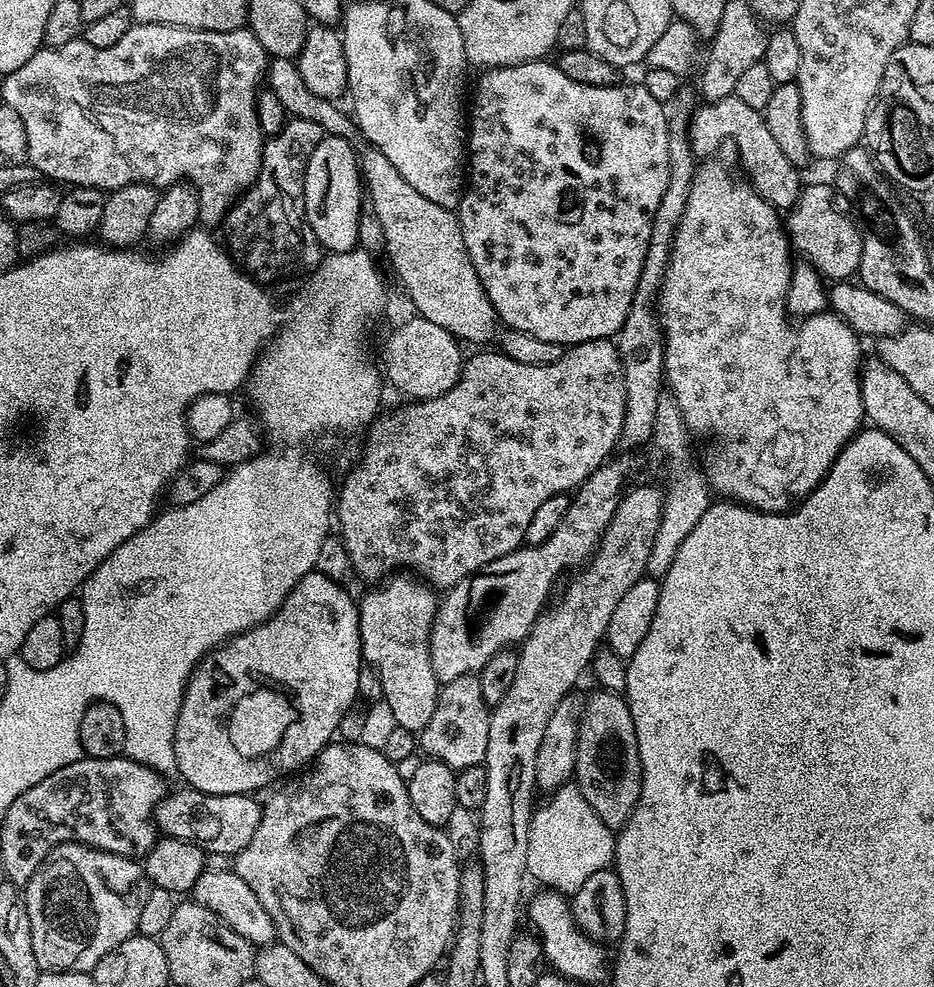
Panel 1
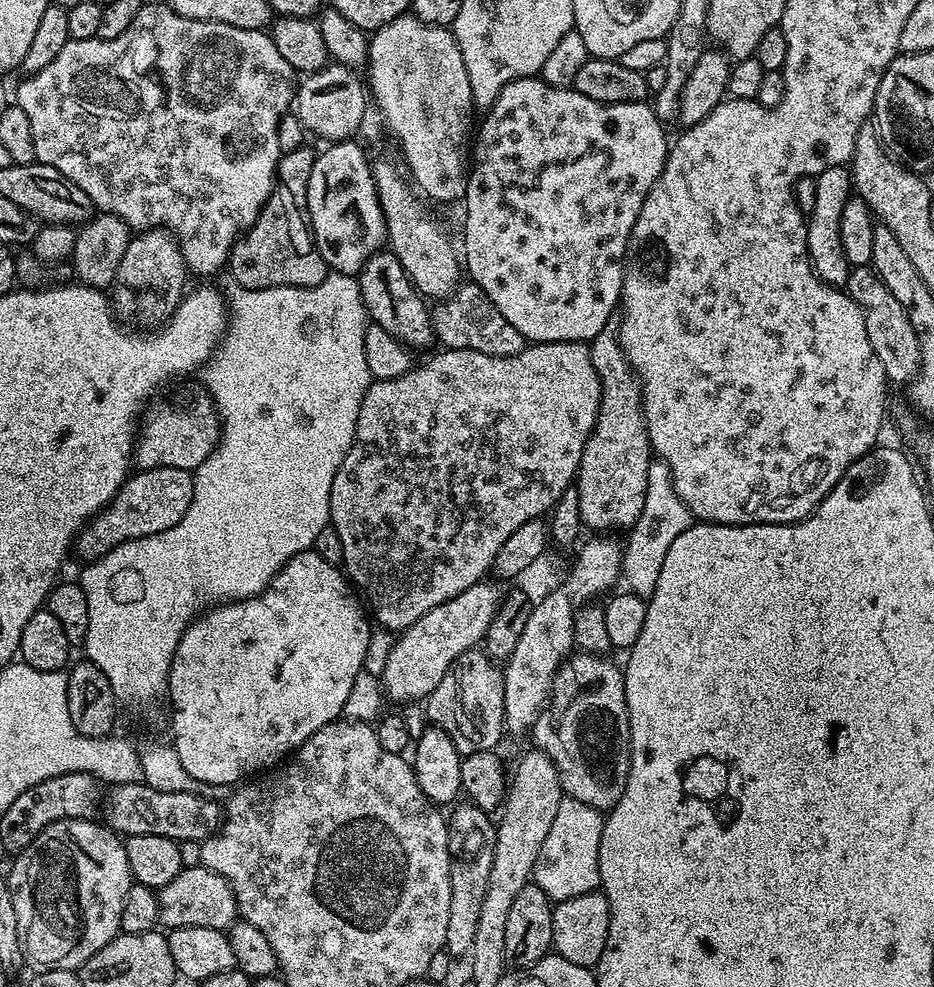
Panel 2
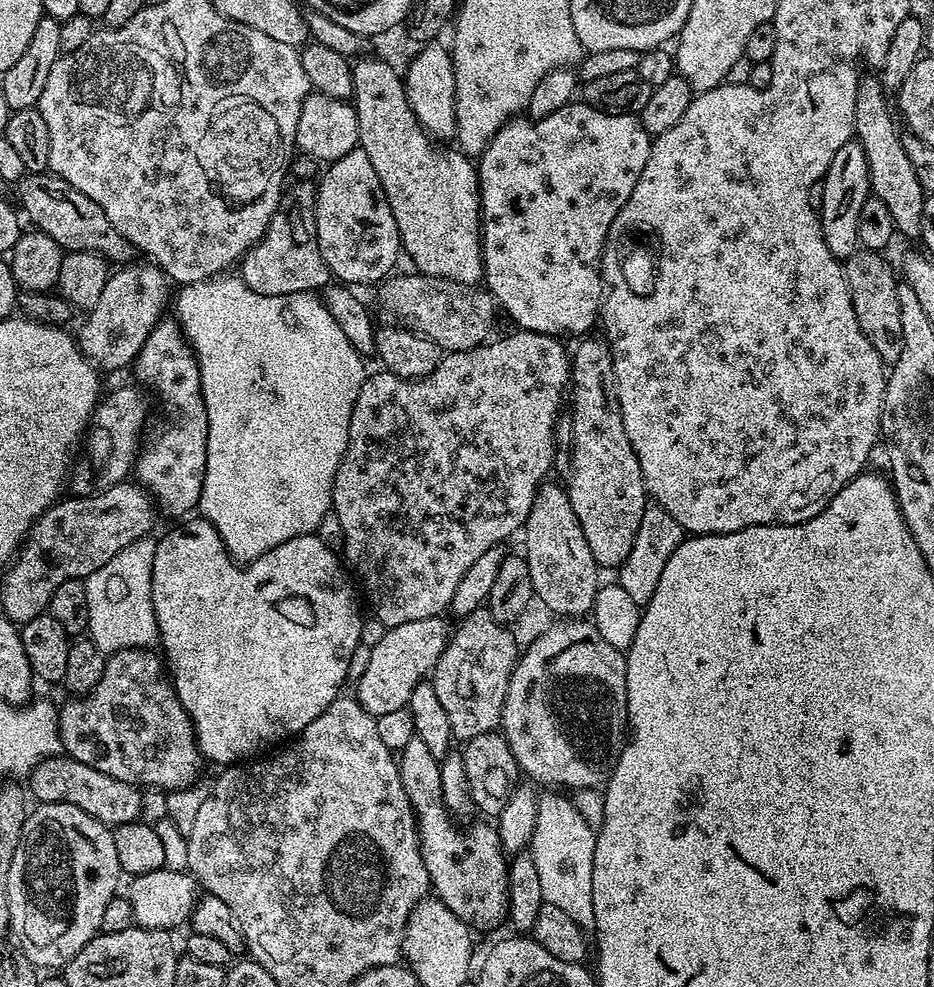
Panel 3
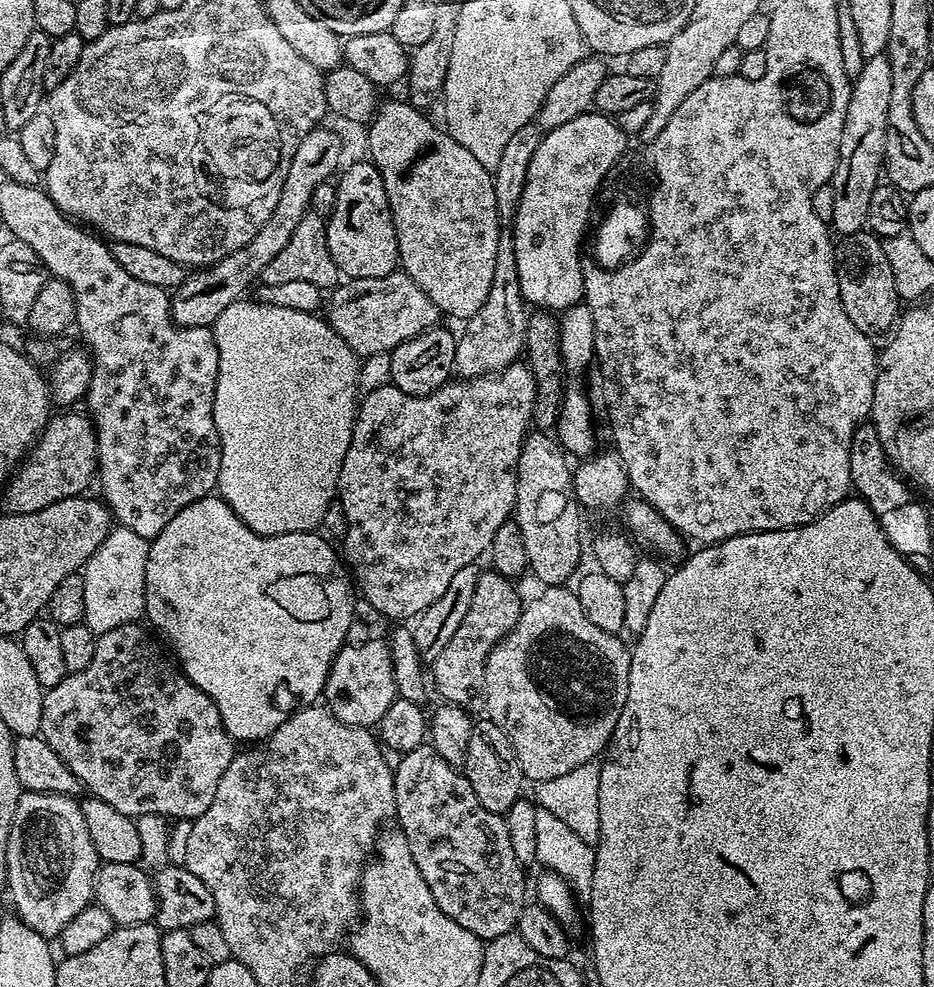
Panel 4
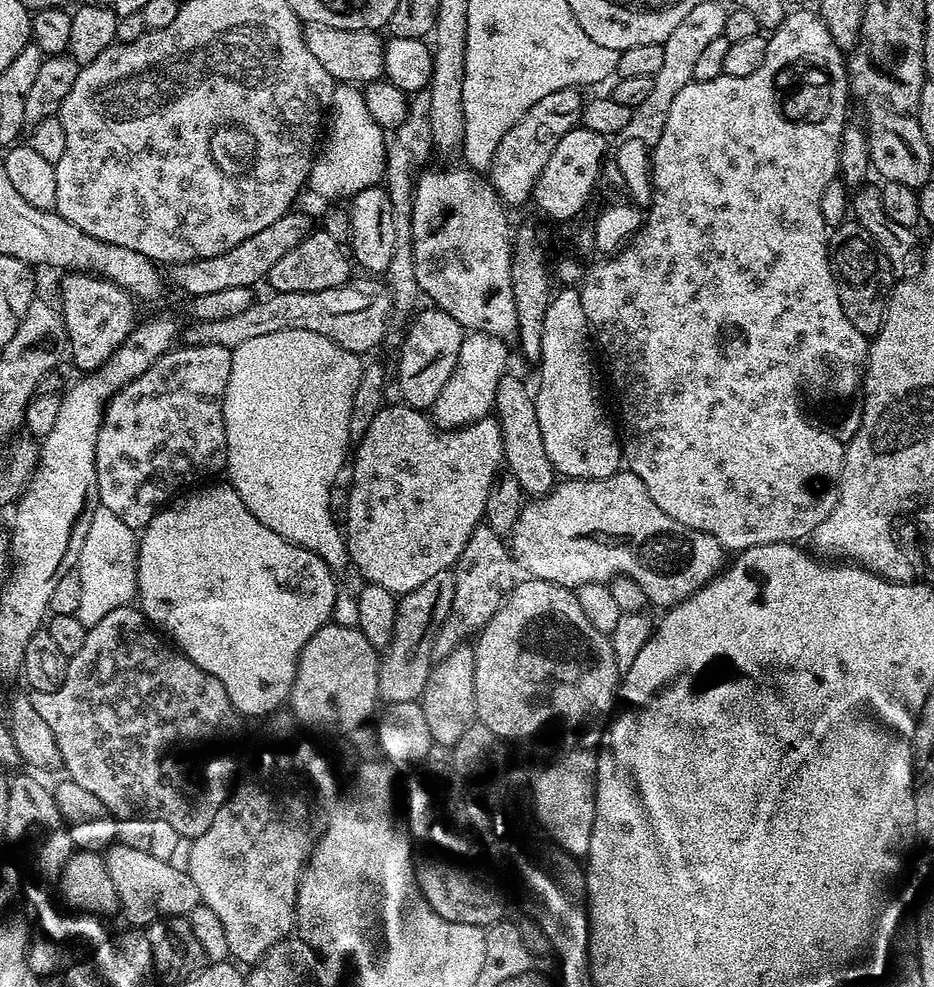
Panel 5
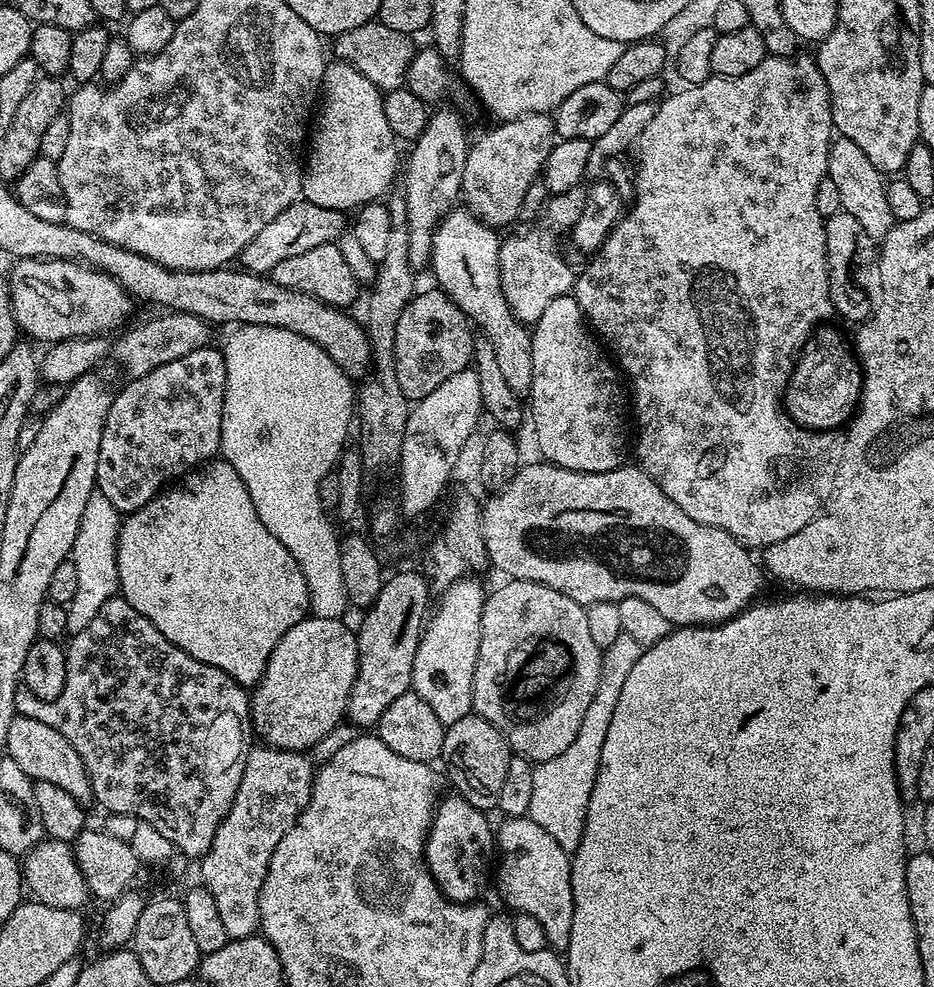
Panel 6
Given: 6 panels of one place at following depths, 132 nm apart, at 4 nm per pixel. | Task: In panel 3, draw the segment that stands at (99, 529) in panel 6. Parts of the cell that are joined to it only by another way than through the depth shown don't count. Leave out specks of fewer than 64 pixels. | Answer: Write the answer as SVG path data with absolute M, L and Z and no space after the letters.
M135 540L100 571L84 580L86 602L90 606L90 638L105 654L121 652L130 646L148 648L158 640L154 602L150 595L150 573L154 566L156 540Z

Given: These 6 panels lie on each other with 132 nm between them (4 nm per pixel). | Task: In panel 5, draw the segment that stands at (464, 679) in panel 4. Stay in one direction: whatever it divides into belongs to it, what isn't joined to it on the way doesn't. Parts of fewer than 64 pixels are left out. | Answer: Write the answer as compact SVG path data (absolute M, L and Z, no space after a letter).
M481 522L470 534L462 554L454 565L454 602L447 605L448 617L439 621L435 629L436 641L432 647L432 655L436 660L446 658L454 649L461 647L464 640L475 637L481 628L494 618L494 614L504 605L504 600L509 592L518 583L518 565L512 558L509 545L488 527L487 523Z

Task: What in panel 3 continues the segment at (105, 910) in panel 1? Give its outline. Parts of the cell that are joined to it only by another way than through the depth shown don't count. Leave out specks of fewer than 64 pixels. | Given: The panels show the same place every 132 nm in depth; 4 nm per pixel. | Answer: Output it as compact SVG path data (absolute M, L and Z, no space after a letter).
M37 803L29 811L22 826L22 838L18 850L14 850L12 877L8 880L10 894L10 932L18 943L18 950L37 970L60 970L70 963L74 954L86 946L100 932L102 914L110 898L118 894L116 888L122 879L118 850L114 846L113 829L98 822L69 804Z

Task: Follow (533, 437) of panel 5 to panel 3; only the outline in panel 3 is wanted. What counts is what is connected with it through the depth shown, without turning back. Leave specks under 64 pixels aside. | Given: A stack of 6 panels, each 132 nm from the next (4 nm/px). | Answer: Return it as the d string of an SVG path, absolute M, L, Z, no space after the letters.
M563 483L541 484L536 492L534 506L530 506L530 514L522 529L524 536L524 561L530 566L530 582L537 601L540 600L553 612L556 618L584 618L594 606L596 592L602 587L601 569L594 562L594 554L590 554L590 545L586 543L586 534L582 534L582 526L574 514L574 506L570 506L567 487Z

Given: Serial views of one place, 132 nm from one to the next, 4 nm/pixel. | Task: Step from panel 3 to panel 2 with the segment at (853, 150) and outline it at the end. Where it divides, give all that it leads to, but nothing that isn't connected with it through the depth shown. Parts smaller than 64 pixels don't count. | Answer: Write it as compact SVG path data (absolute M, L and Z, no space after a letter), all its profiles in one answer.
M847 167L827 168L825 172L815 177L816 193L814 194L814 210L807 213L806 246L808 257L812 263L812 270L824 284L832 284L843 289L848 283L850 265L842 250L840 237L840 222L842 210L846 208L848 197L853 195L853 182L851 171Z

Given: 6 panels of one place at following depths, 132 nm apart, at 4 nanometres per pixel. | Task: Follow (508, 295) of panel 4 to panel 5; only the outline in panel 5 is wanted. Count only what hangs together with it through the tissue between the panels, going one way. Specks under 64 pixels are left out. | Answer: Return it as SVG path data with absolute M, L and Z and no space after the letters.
M468 332L462 342L462 350L458 350L458 362L450 377L446 380L442 391L432 407L432 417L437 425L445 430L464 427L476 420L491 413L495 405L497 384L509 371L508 368L508 348L503 339L499 336L491 336L485 332Z

